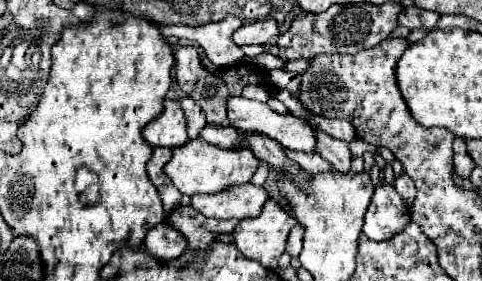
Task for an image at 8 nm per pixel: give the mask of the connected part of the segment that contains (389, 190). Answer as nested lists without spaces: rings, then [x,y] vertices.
[[[388,183],[376,185],[372,201],[364,215],[364,233],[372,241],[384,241],[396,235],[410,221],[404,199]]]

